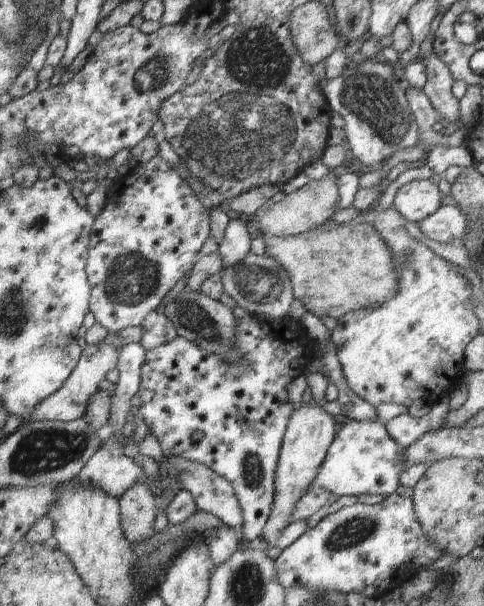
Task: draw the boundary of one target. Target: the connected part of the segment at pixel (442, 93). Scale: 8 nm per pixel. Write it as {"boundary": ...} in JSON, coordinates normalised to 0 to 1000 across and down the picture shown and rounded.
{"boundary":[[[899,87],[874,97],[880,111],[880,139],[872,144],[878,157],[909,186],[911,193],[930,203],[950,196],[950,170],[936,157],[936,125],[921,104],[915,104]]]}

